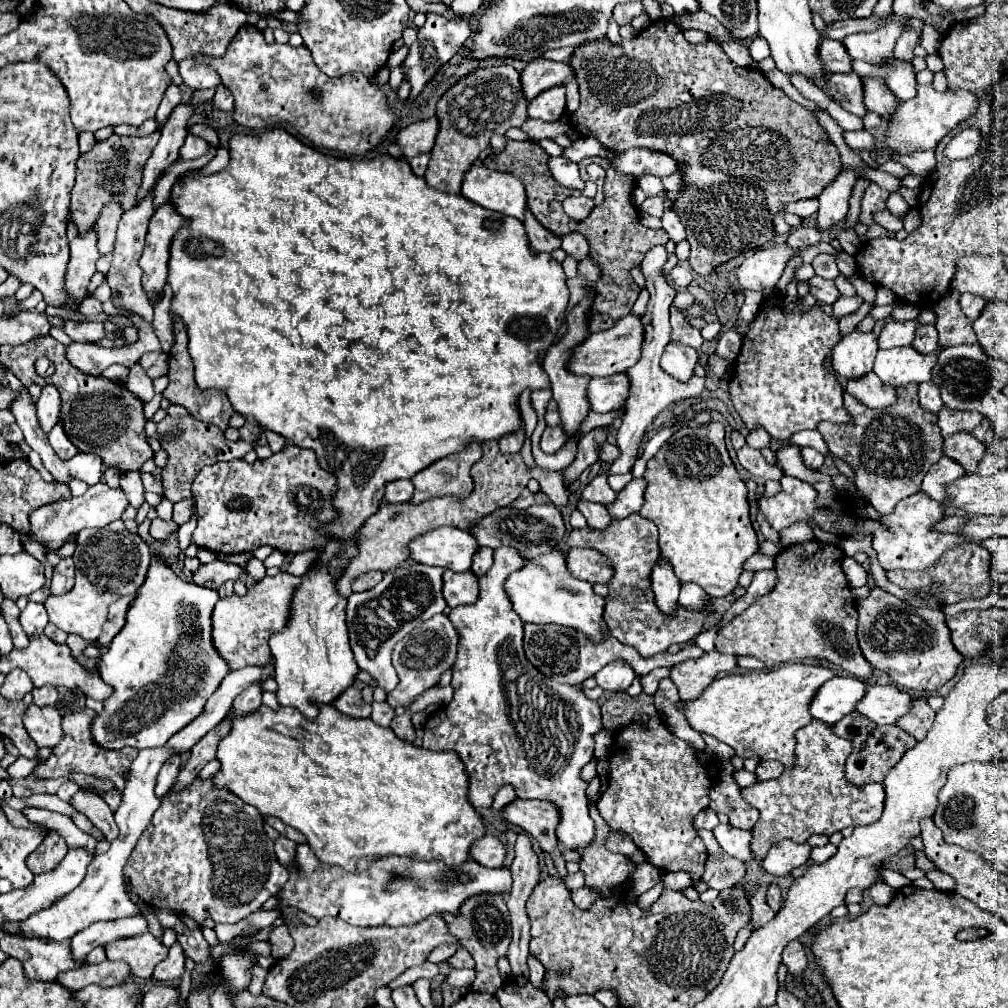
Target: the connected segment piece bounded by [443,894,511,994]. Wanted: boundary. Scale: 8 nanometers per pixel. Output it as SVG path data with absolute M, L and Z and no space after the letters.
M499 894L473 896L471 900L467 900L461 906L459 914L443 914L443 918L447 922L449 932L459 940L459 944L475 960L477 978L471 984L471 990L495 994L495 990L503 984L503 978L497 970L497 960L507 954L507 948L511 944L511 916L509 916L509 910L507 910L503 896L499 896Z

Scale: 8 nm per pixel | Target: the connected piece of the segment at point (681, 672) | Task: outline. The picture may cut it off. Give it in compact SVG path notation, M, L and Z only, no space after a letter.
M713 650L697 660L685 660L679 666L675 666L671 670L671 680L675 682L681 700L691 702L705 692L705 688L715 680L719 672L731 672L737 666L737 658L717 654Z

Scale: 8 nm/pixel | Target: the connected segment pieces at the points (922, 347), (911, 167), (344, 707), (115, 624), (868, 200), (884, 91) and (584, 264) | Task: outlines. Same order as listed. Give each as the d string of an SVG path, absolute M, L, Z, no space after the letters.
M919 326L917 328L917 336L913 340L913 348L921 354L933 354L939 350L939 342L937 342L937 330L935 326Z
M917 148L917 152L909 152L905 156L891 156L891 160L899 162L903 168L907 168L909 174L919 174L919 176L929 176L929 172L933 172L933 168L937 168L935 150Z
M357 686L353 688L347 688L335 702L333 706L347 714L347 716L353 716L353 718L369 718L371 716L371 704L363 702L361 698L361 690Z
M123 596L123 598L119 598L115 604L109 606L107 622L105 622L105 626L103 626L101 636L97 638L99 644L105 644L105 646L111 644L111 640L115 638L115 634L123 628L123 624L125 624L125 612L127 612L131 600L133 600L133 596Z
M871 182L871 184L869 184L869 188L865 190L863 200L861 200L861 216L859 216L859 222L869 224L869 226L871 226L871 224L875 224L873 216L875 216L877 212L881 212L881 210L885 210L885 208L887 208L887 206L885 206L885 202L887 202L889 194L891 194L891 192L887 192L885 188L877 186L875 182Z
M863 78L863 86L865 86L865 106L871 112L877 112L885 122L889 122L893 118L895 108L899 108L897 98L889 92L883 80Z
M585 256L585 258L579 262L579 274L581 274L587 282L591 282L591 284L595 284L595 282L601 278L601 270L597 268L597 262L595 262L591 256Z

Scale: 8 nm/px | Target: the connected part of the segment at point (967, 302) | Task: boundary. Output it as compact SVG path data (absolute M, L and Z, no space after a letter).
M961 294L959 306L961 306L963 314L965 314L969 320L975 320L975 318L983 312L983 308L985 308L985 300L979 298L979 296L973 296L973 294Z

